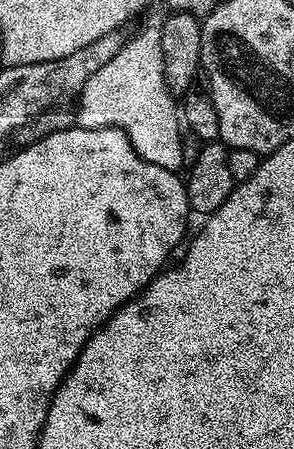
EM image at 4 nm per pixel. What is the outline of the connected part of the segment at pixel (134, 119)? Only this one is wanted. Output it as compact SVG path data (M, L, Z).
M152 25L147 31L127 38L120 53L88 77L76 102L77 126L88 129L119 127L144 161L169 171L181 168L184 131L180 126L180 107L175 92L170 90L164 77L164 57L160 53L157 26Z

